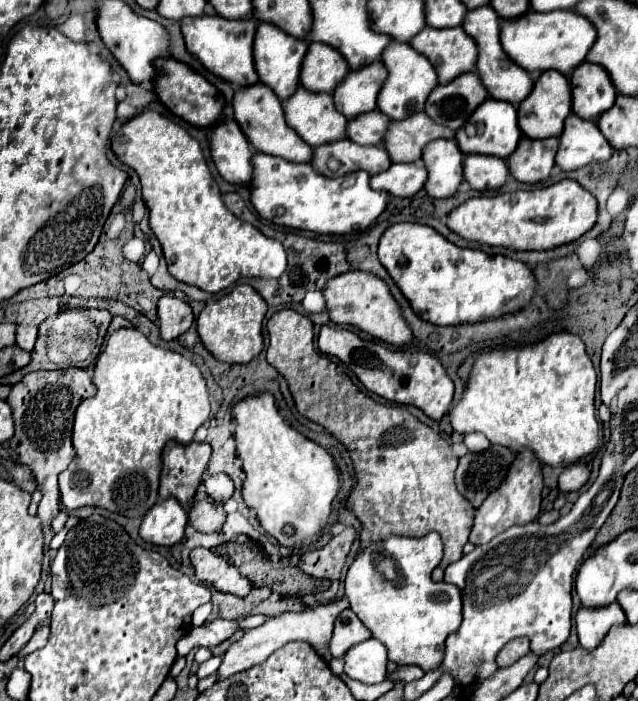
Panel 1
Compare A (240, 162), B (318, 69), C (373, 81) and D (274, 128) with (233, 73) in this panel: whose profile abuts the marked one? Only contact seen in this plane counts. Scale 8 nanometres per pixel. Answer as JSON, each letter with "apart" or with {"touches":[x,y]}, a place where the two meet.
{"A":"apart","B":"apart","C":"apart","D":{"touches":[250,85]}}

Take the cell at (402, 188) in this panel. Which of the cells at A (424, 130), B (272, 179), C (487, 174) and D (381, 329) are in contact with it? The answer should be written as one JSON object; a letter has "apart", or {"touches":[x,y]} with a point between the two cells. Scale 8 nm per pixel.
{"A":{"touches":[406,162]},"B":{"touches":[377,189]},"C":"apart","D":"apart"}

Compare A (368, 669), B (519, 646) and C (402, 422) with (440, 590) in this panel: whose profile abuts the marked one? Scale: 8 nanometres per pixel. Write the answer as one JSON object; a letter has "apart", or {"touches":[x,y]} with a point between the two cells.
{"A":{"touches":[383,645]},"B":"apart","C":{"touches":[417,536]}}

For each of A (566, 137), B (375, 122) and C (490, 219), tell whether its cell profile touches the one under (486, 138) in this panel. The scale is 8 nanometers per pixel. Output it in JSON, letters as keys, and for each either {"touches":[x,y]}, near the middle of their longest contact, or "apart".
{"A":"apart","B":"apart","C":"apart"}

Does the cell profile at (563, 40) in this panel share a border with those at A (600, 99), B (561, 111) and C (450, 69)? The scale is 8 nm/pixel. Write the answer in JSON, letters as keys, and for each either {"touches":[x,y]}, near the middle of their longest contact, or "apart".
{"A":{"touches":[576,67]},"B":{"touches":[554,70]},"C":"apart"}

